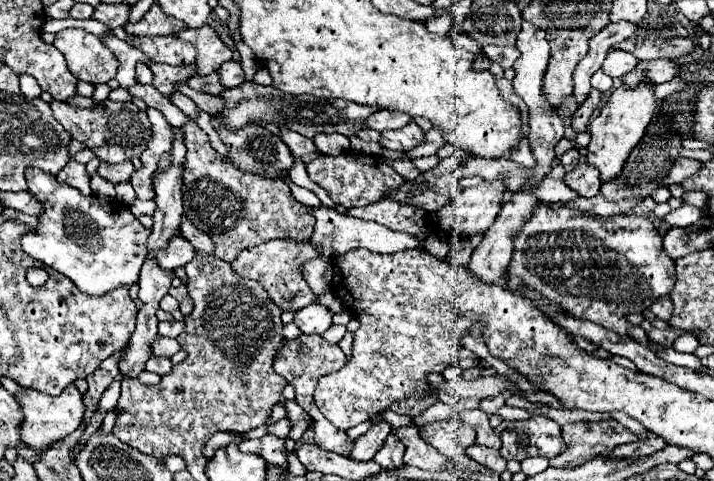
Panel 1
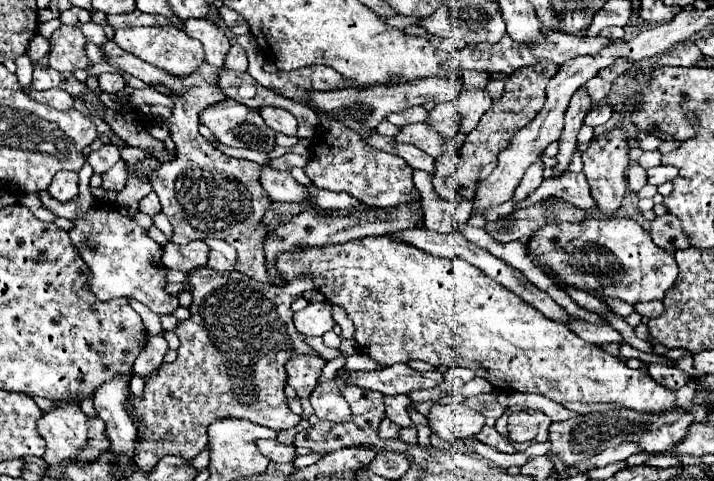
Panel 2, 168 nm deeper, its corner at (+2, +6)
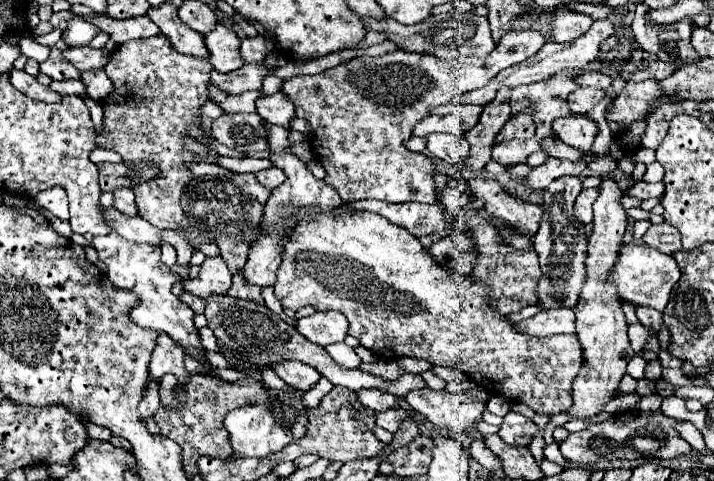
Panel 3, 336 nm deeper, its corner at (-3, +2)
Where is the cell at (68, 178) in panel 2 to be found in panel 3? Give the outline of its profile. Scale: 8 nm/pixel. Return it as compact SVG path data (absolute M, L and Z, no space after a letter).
M62 188L42 190L34 200L44 210L48 210L52 216L56 216L60 220L68 220L68 198L66 198L66 192Z

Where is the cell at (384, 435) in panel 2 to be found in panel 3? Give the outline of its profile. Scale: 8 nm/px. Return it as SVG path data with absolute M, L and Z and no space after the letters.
M388 408L382 412L376 412L376 424L394 434L400 428L402 420L406 420L406 416L410 416L410 412L404 408Z

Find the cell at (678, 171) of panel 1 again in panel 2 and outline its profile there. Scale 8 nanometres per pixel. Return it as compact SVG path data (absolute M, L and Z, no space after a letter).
M661 164L661 166L655 166L655 168L647 170L647 180L653 186L659 186L663 182L671 182L675 176L677 176L677 168L675 166L663 166Z

